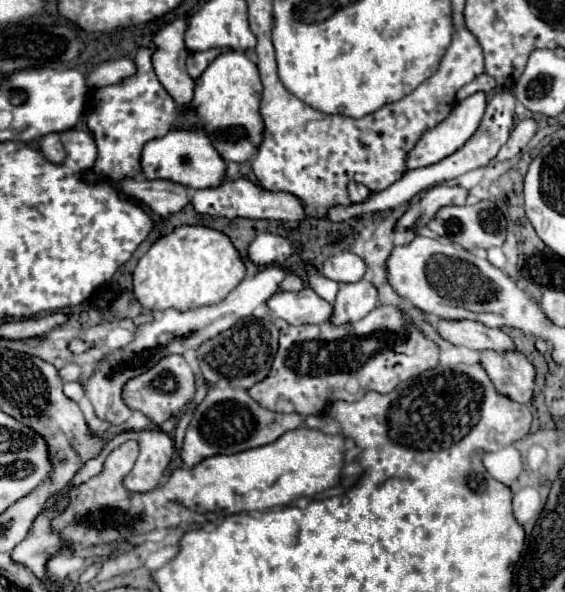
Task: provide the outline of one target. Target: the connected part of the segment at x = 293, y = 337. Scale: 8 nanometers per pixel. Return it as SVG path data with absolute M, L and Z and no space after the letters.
M375 307L361 321L355 321L345 327L333 327L331 323L323 325L299 325L281 331L279 335L279 351L275 353L269 375L247 389L249 397L275 413L299 413L299 415L315 415L319 417L327 405L333 401L357 401L367 391L391 393L399 383L421 375L423 371L437 365L439 347L425 339L413 325L403 319L403 313L397 307Z

